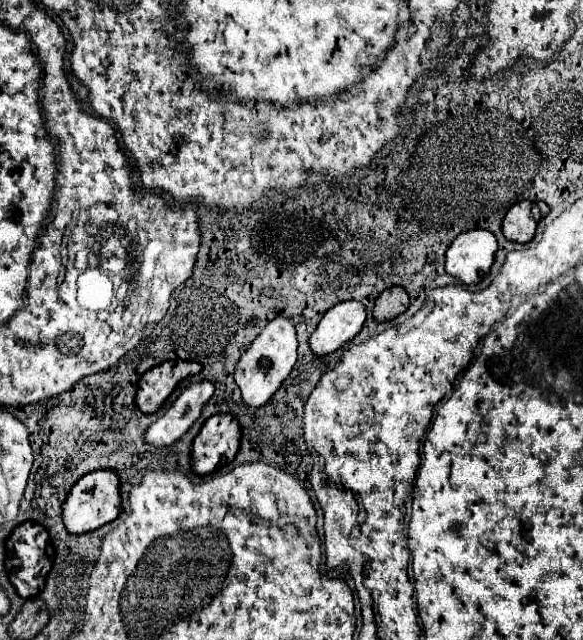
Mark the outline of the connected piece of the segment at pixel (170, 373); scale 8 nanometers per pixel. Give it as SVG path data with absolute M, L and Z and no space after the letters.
M164 361L162 365L150 369L138 381L138 409L146 415L156 413L182 379L200 373L200 369L202 367L194 361Z

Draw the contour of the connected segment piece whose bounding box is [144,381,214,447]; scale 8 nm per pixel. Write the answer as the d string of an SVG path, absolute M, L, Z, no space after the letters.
M210 381L192 383L190 387L186 387L180 393L180 397L172 403L172 407L156 423L148 427L144 435L146 441L154 447L174 445L200 417L212 393L214 393L214 385Z

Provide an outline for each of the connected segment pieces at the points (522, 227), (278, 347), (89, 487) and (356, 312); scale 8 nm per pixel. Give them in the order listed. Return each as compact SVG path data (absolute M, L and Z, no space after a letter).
M520 201L512 205L502 221L502 233L508 241L514 243L528 243L534 237L536 221L530 213L532 201Z
M276 317L274 321L270 321L264 331L252 341L252 345L244 351L242 359L236 365L234 371L234 379L236 385L242 391L242 401L248 407L262 407L268 403L268 399L280 389L282 381L290 375L292 367L296 365L296 331L294 325L284 319L284 317Z
M102 469L86 473L68 493L68 499L62 505L62 517L64 525L70 533L86 533L94 531L114 519L118 519L122 513L122 495L120 495L120 479L114 469Z
M360 301L338 303L324 313L316 331L310 337L312 351L322 357L334 353L348 341L352 341L366 321L366 309Z

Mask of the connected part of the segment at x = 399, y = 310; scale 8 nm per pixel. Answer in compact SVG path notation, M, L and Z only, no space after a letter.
M390 287L382 291L382 295L376 299L374 307L374 319L376 321L390 321L398 315L402 315L410 307L408 293L402 287Z

